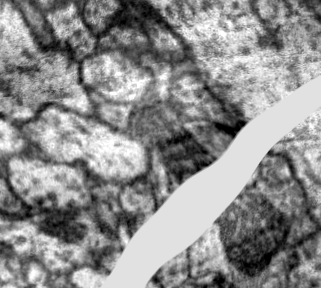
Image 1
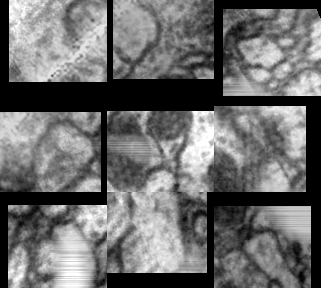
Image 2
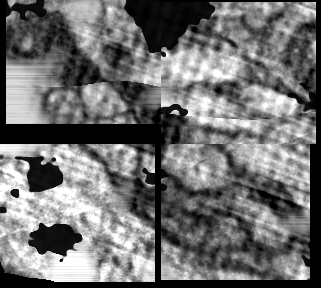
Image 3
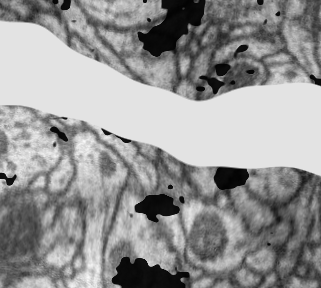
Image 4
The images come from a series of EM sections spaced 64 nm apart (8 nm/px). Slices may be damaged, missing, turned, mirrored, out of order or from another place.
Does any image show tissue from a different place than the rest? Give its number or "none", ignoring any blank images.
4

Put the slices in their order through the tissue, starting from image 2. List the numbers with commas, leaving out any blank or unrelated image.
2, 3, 1

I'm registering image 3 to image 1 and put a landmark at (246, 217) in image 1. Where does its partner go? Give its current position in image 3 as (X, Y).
(45, 52)

